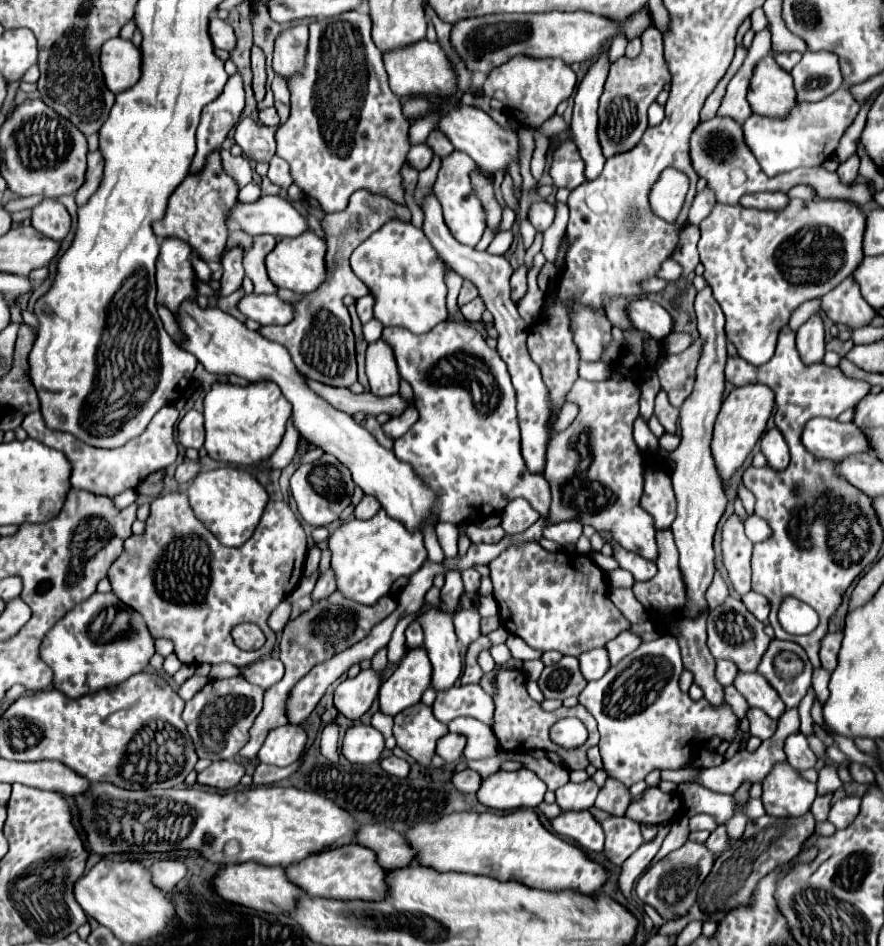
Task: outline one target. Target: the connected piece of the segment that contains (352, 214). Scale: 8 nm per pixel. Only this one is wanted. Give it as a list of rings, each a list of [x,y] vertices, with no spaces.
[[[359,190],[353,194],[349,206],[341,214],[325,214],[323,230],[327,236],[327,278],[321,288],[313,294],[305,294],[301,302],[295,304],[295,318],[285,326],[263,326],[259,332],[285,346],[295,362],[295,366],[311,380],[327,386],[351,388],[357,382],[357,362],[355,362],[355,340],[351,332],[351,318],[343,304],[343,296],[351,294],[361,298],[369,294],[369,288],[353,274],[349,266],[351,252],[365,242],[373,232],[377,232],[389,220],[411,222],[411,212],[407,206],[393,206],[387,198],[373,198]]]

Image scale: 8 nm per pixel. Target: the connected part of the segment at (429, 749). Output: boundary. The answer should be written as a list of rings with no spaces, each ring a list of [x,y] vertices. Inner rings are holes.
[[[423,702],[413,704],[395,716],[393,736],[397,746],[421,766],[431,764],[431,758],[435,756],[435,744],[447,732],[447,724],[439,722],[433,716],[433,710]]]

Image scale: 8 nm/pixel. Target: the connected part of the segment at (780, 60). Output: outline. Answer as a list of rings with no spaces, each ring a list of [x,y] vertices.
[[[771,50],[771,56],[777,60],[777,64],[783,68],[783,70],[787,70],[787,72],[791,72],[791,68],[801,60],[801,54],[799,52],[781,52],[781,54],[777,54],[777,52],[773,52]]]

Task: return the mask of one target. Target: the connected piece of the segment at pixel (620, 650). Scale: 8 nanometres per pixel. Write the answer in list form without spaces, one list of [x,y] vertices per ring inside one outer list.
[[[627,630],[627,632],[623,632],[621,636],[613,638],[613,642],[609,642],[609,644],[605,646],[605,648],[609,650],[611,666],[617,664],[617,662],[619,662],[621,658],[625,658],[627,654],[631,654],[633,650],[637,650],[637,646],[639,646],[641,642],[643,642],[641,636],[635,634],[635,632],[631,632],[631,630]]]

